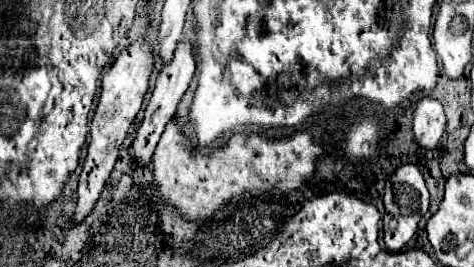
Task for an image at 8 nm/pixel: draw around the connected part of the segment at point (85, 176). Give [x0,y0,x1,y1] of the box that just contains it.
[73,41,153,223]

